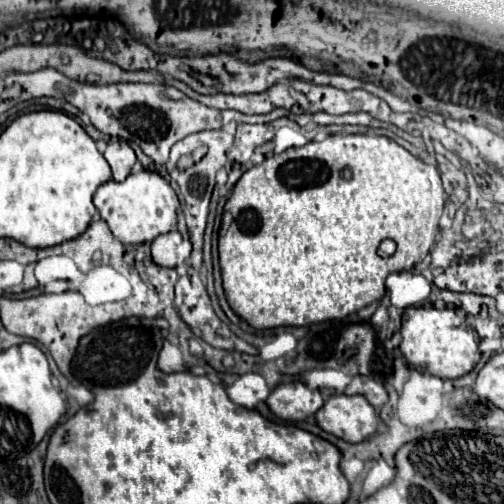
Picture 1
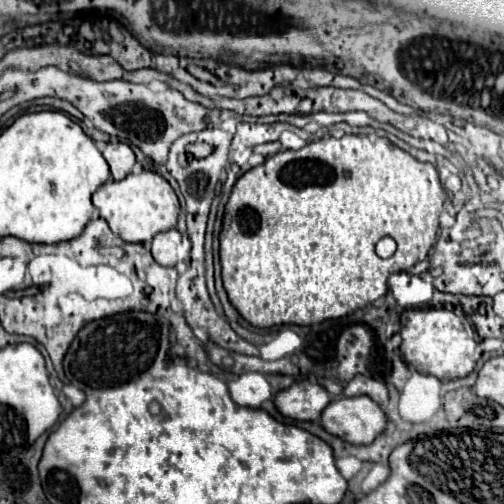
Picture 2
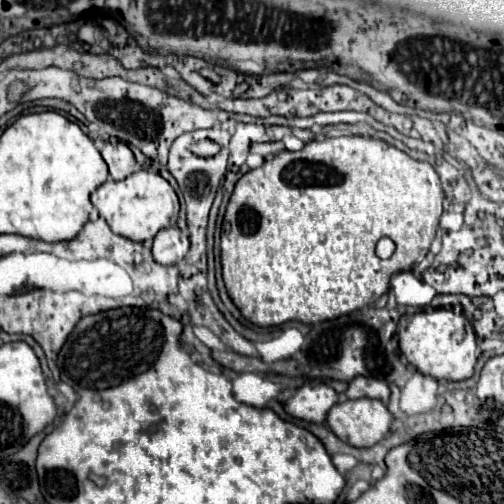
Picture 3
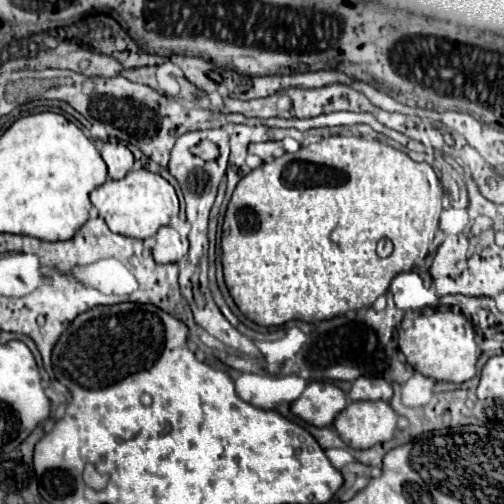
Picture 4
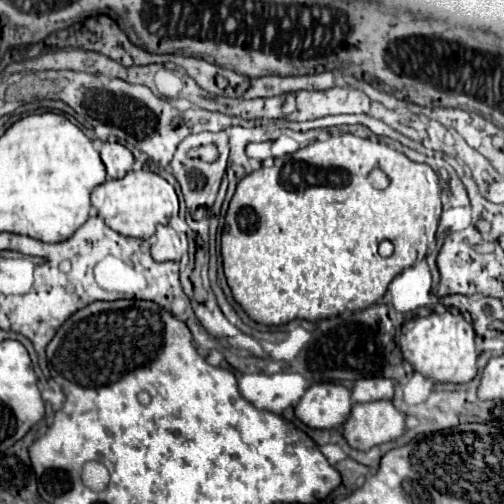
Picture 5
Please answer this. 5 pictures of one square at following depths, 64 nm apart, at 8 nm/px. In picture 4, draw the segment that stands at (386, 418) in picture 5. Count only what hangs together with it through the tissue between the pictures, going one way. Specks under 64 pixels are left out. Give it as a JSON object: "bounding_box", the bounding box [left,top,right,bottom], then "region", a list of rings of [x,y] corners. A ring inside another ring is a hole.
{"bounding_box":[334,400,398,448],"region":[[[384,400],[350,402],[334,418],[334,428],[350,448],[372,448],[396,432],[398,414]]]}

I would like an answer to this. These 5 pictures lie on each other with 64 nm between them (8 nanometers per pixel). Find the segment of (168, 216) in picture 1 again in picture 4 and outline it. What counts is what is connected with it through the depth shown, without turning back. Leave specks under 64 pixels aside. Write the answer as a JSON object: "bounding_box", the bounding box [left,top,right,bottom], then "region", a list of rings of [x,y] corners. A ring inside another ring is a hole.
{"bounding_box":[90,168,178,240],"region":[[[144,168],[130,172],[122,180],[106,180],[90,194],[90,200],[112,232],[140,240],[154,236],[160,226],[168,226],[172,216],[178,214],[178,196],[174,186],[168,184],[160,174]]]}

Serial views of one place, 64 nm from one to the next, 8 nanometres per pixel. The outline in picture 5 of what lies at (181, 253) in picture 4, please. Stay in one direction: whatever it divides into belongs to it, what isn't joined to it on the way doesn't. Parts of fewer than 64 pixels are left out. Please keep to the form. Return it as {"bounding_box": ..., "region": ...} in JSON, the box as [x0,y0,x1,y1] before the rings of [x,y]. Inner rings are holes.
{"bounding_box":[152,216,189,262],"region":[[[178,216],[170,220],[170,224],[158,224],[156,227],[156,236],[152,244],[152,258],[156,262],[180,262],[180,258],[188,253],[189,244],[187,239],[188,225]]]}

